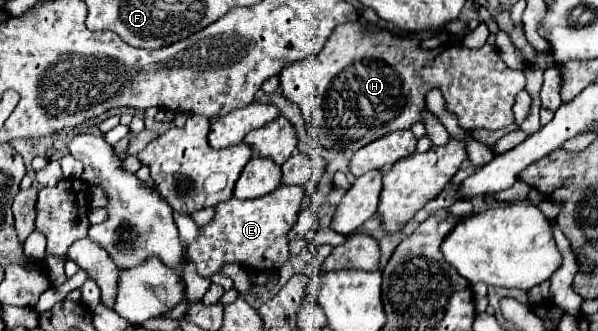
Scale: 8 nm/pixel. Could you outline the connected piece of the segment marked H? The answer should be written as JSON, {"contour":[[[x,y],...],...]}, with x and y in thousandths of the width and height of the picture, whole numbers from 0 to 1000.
{"contour":[[[587,63],[574,69],[557,88],[550,106],[543,142],[520,172],[500,178],[467,221],[470,275],[483,287],[490,311],[497,311],[510,347],[510,360],[520,360],[530,384],[530,426],[540,444],[560,450],[560,456],[597,456],[620,432],[624,420],[634,420],[644,402],[664,396],[664,390],[684,390],[694,366],[704,366],[704,335],[711,329],[711,281],[724,263],[734,263],[747,329],[764,347],[768,378],[778,396],[791,390],[841,390],[858,378],[858,305],[861,287],[878,269],[878,221],[871,208],[858,215],[851,208],[834,160],[821,136],[808,136],[801,148],[784,148],[778,136],[741,136],[731,148],[704,148],[697,118],[674,118],[664,106],[654,106],[645,91],[627,100],[614,100],[607,69]]]}

